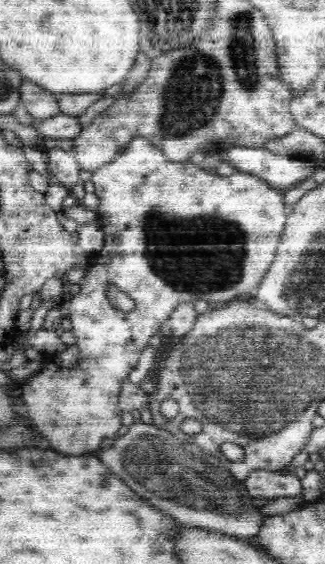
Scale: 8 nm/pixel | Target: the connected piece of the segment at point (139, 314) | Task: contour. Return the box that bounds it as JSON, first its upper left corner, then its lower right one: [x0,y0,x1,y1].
[22,134,289,453]

